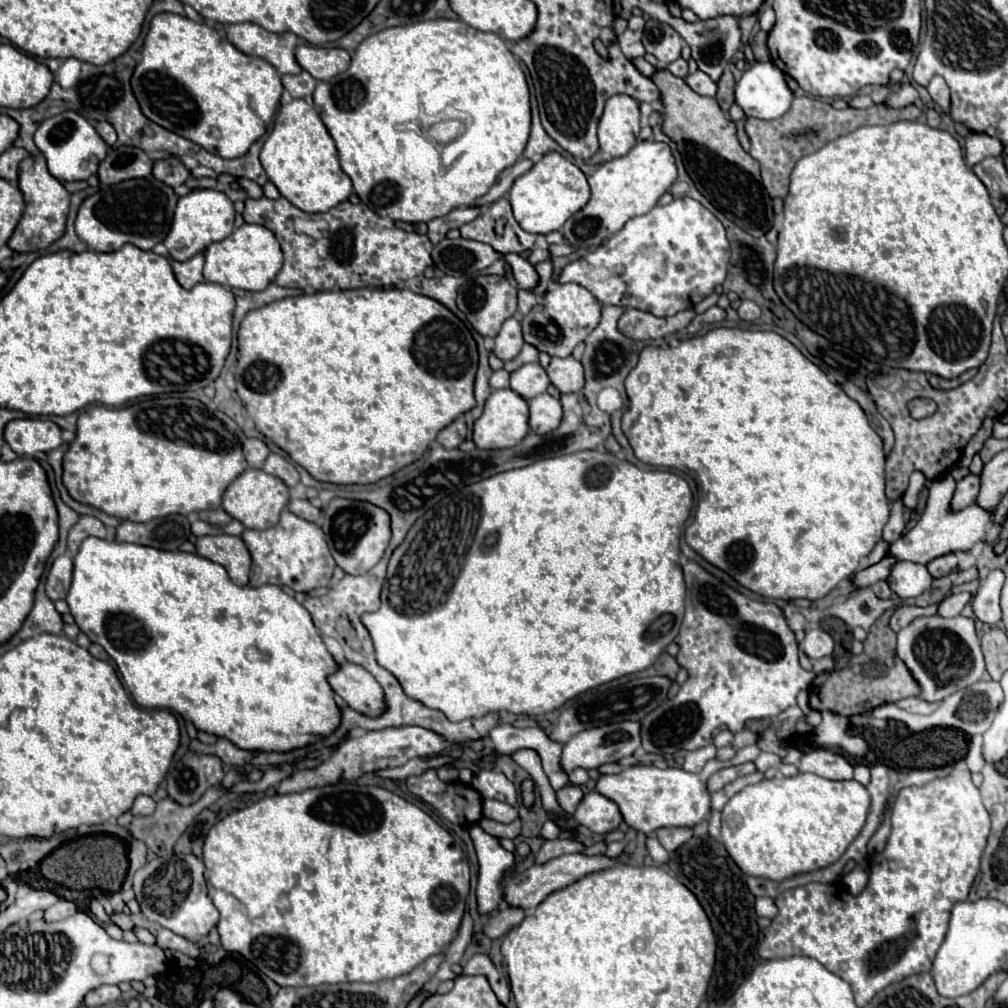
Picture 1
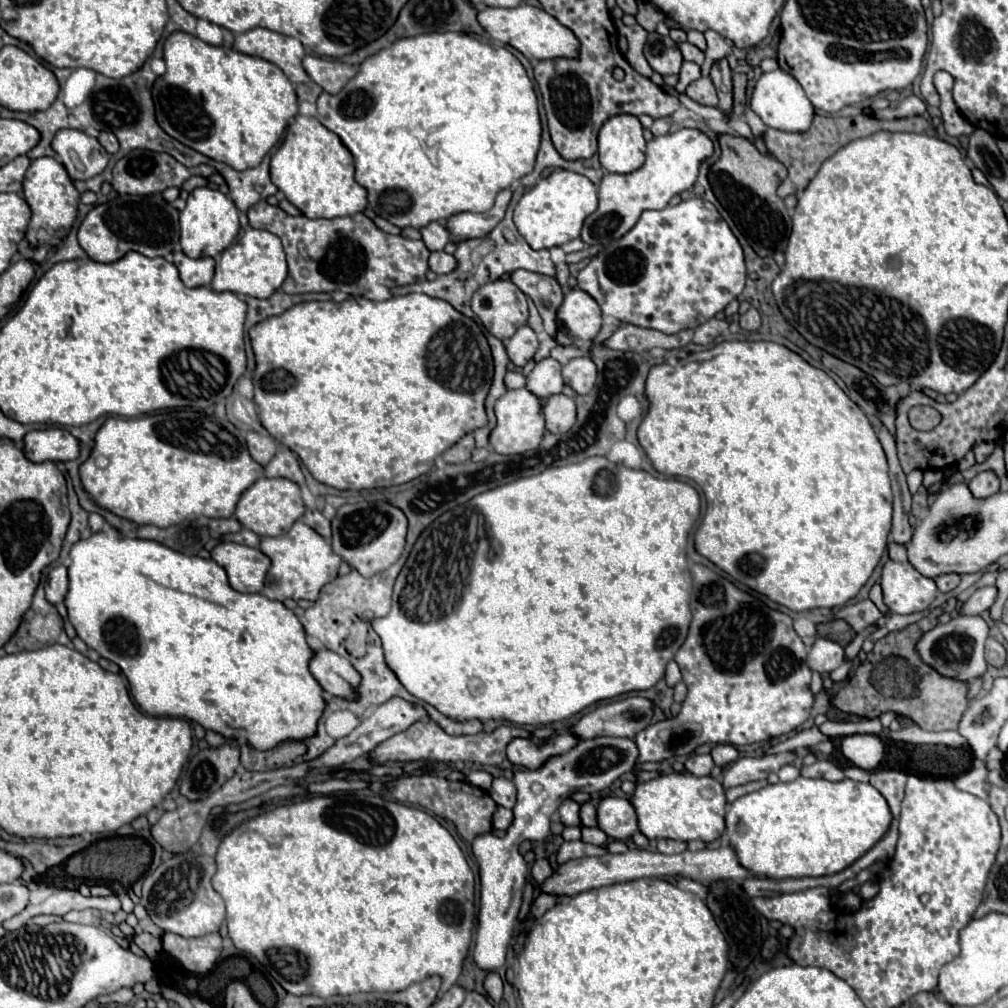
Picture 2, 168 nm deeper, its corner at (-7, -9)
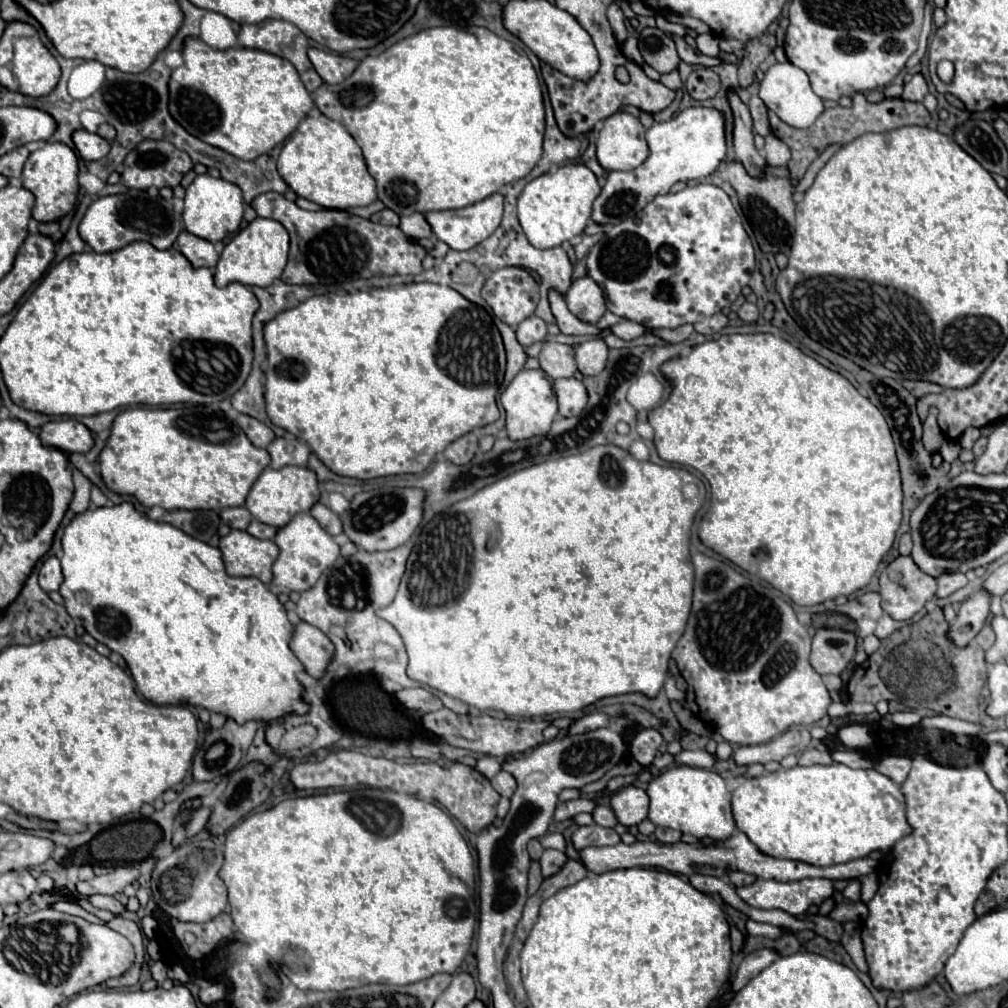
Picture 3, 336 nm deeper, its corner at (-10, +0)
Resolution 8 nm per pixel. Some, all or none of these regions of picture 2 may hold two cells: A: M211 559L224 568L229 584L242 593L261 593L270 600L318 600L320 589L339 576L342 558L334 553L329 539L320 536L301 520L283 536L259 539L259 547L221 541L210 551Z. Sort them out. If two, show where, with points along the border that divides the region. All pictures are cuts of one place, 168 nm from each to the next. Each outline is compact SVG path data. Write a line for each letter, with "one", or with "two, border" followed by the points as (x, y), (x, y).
A: two, border (259, 547), (270, 561), (264, 576), (261, 592)

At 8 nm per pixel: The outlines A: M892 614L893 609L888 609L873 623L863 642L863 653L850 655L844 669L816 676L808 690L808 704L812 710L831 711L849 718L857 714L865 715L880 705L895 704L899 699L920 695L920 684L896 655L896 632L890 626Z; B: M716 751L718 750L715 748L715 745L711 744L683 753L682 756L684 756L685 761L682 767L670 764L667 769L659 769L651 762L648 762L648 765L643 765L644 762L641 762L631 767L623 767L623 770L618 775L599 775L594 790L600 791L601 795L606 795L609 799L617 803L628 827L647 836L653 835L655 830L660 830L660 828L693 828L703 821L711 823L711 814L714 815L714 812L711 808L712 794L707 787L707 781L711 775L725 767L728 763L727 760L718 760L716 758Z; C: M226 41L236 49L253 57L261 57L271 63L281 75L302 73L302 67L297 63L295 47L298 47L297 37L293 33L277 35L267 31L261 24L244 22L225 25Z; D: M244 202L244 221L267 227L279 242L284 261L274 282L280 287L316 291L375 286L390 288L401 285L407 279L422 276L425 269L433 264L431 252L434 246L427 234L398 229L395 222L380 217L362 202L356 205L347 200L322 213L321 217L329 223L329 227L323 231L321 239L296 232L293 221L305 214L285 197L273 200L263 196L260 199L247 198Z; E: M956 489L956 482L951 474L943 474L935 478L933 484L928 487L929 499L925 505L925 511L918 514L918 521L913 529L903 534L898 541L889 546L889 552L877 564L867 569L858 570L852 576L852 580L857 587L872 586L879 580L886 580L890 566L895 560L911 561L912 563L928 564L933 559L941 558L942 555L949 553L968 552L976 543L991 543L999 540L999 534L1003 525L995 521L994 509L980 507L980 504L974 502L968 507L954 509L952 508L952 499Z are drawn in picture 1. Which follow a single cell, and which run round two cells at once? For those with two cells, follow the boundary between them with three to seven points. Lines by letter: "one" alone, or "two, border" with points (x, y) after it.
A: one
B: two, border (715, 758), (711, 758), (696, 772), (689, 772), (680, 767)
C: one
D: one
E: one

